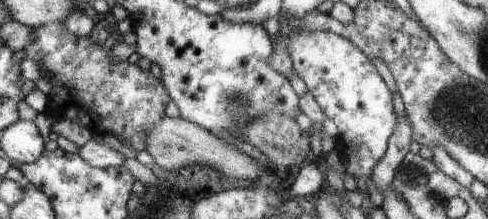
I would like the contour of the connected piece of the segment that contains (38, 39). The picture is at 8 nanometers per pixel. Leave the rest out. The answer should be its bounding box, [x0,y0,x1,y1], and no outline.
[22,21,171,154]

